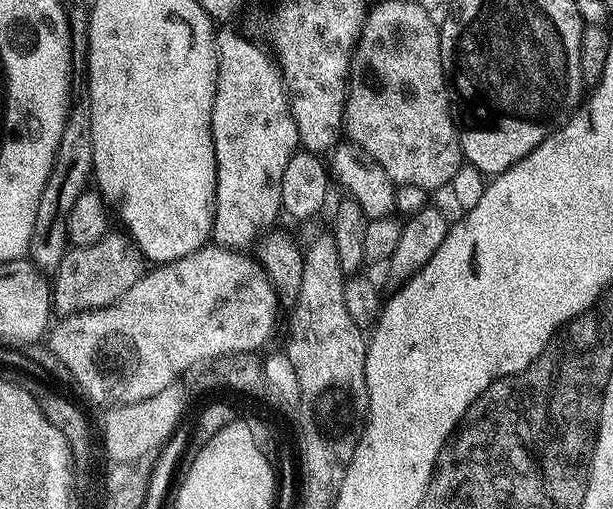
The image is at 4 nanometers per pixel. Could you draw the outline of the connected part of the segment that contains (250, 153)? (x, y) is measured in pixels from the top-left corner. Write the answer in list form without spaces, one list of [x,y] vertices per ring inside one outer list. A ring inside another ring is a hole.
[[[234,31],[217,32],[218,80],[216,97],[212,105],[212,145],[216,153],[216,197],[214,198],[215,244],[231,249],[246,249],[282,211],[280,180],[284,178],[284,165],[300,144],[296,123],[290,112],[290,101],[286,97],[286,86],[282,84],[282,73],[275,60],[265,50],[261,51],[250,39]]]

